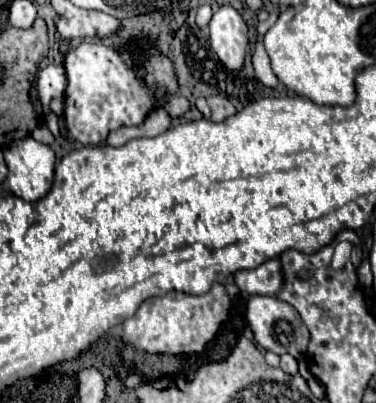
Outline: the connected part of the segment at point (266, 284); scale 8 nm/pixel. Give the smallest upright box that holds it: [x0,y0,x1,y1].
[235,259,281,295]

